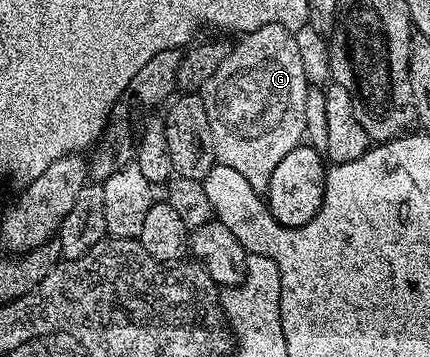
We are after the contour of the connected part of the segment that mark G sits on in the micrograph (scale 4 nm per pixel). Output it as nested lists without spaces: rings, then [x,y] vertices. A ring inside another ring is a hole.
[[[279,24],[260,26],[260,30],[252,30],[245,33],[239,39],[242,41],[239,44],[235,43],[231,47],[228,58],[224,58],[224,62],[220,62],[216,74],[212,74],[212,78],[208,78],[208,82],[200,90],[200,95],[204,102],[204,110],[208,110],[208,126],[212,130],[215,161],[224,166],[232,166],[232,170],[237,170],[248,181],[248,186],[252,186],[252,190],[256,190],[260,194],[265,193],[266,187],[272,182],[272,174],[276,171],[276,166],[280,166],[280,161],[284,159],[284,154],[288,154],[294,148],[297,148],[299,144],[303,143],[306,135],[304,102],[308,98],[310,88],[308,87],[308,83],[306,84],[306,60],[302,57],[302,48],[298,45],[298,38],[295,33],[289,32],[284,26],[280,26]]]

